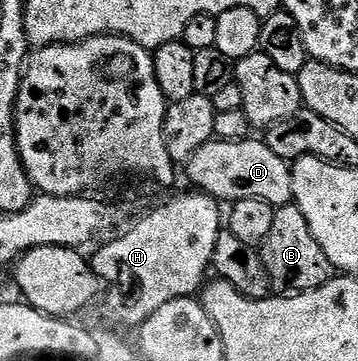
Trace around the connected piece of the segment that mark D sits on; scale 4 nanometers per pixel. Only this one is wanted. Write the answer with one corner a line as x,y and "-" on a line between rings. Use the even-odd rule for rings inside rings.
252,136
236,142
215,138
201,144
201,148
197,148
197,152
193,152
191,159
185,163
187,178
195,185
192,187
223,204
252,198
265,200
265,204
273,204
277,208
292,205
292,163
277,156
266,141
259,139
258,142
257,138

